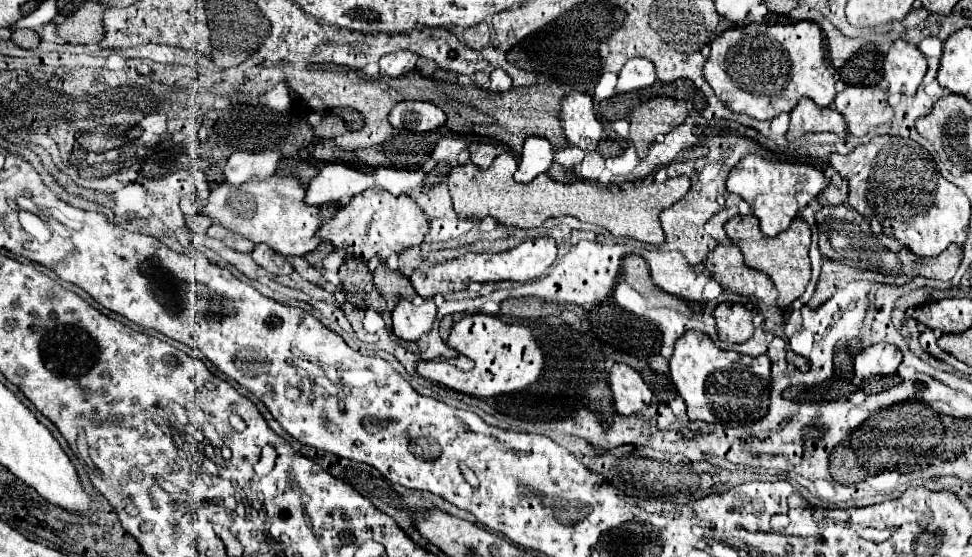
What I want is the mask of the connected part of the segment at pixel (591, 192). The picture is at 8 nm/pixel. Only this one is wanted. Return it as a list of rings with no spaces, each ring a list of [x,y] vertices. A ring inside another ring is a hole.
[[[501,153],[495,157],[489,169],[479,169],[473,163],[457,165],[447,177],[447,185],[453,199],[453,209],[457,215],[467,217],[487,217],[491,215],[501,225],[513,225],[521,229],[535,229],[551,217],[571,215],[581,221],[605,227],[615,237],[631,237],[641,243],[663,245],[663,229],[659,225],[659,213],[671,207],[675,201],[685,197],[689,191],[689,177],[671,177],[665,183],[627,183],[627,187],[609,189],[593,181],[559,183],[547,173],[535,177],[529,183],[517,183],[513,179],[515,159],[511,153]]]

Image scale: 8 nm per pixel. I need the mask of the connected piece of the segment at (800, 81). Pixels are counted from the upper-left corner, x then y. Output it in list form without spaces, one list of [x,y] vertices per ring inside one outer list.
[[[801,21],[789,25],[745,25],[731,27],[711,41],[711,55],[703,67],[703,77],[711,85],[719,101],[731,111],[745,113],[753,119],[773,119],[783,111],[791,111],[805,95],[819,107],[827,107],[835,97],[835,69],[829,63],[829,55],[823,43],[823,35],[817,23]]]

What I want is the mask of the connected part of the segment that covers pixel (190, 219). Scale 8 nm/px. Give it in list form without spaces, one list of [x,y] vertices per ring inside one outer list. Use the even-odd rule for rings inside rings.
[[[201,211],[193,213],[193,215],[187,213],[187,225],[193,233],[205,233],[211,227],[211,219],[207,219]]]

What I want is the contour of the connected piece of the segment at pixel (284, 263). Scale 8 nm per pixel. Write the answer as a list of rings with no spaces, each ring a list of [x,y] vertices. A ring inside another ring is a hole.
[[[255,245],[255,251],[251,253],[255,263],[261,265],[263,269],[267,269],[273,275],[291,275],[293,267],[289,265],[289,261],[279,255],[277,251],[271,251],[271,247],[267,245]]]

